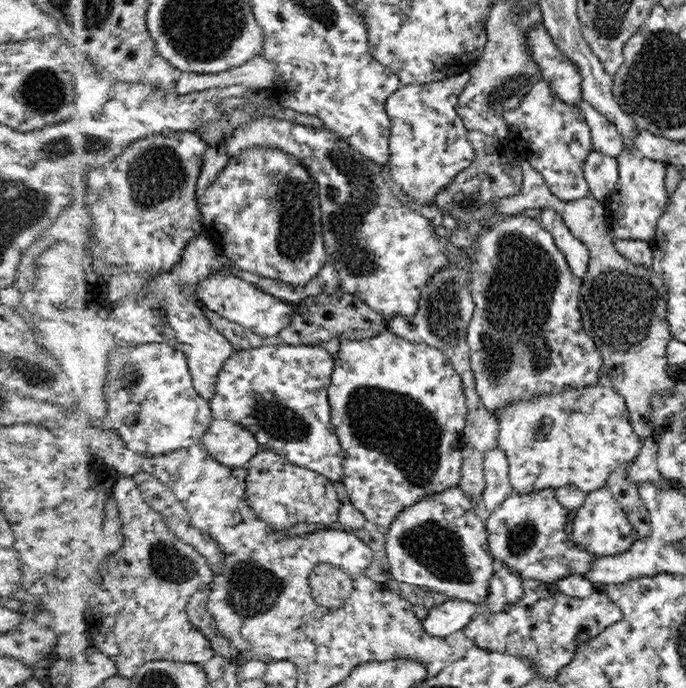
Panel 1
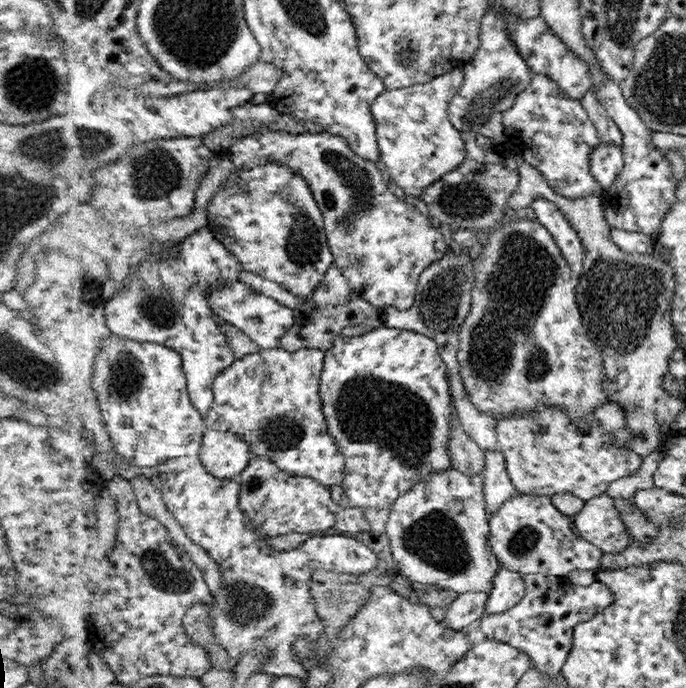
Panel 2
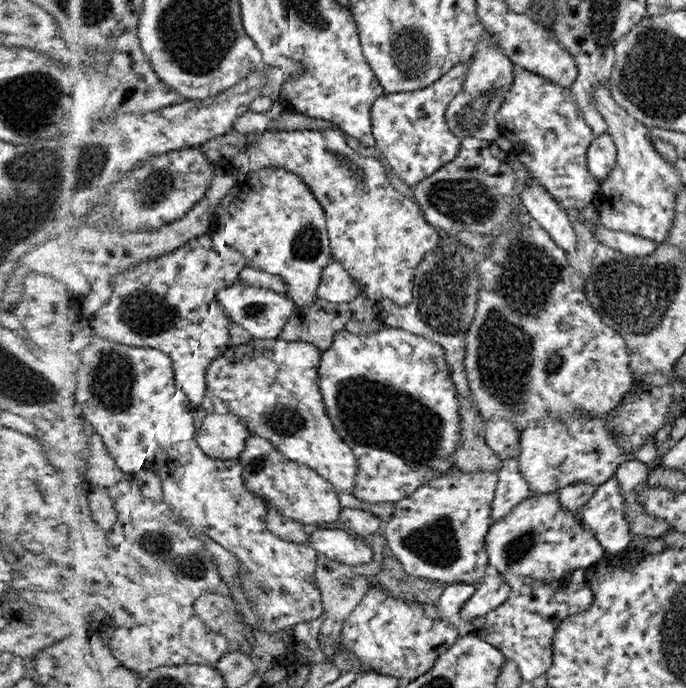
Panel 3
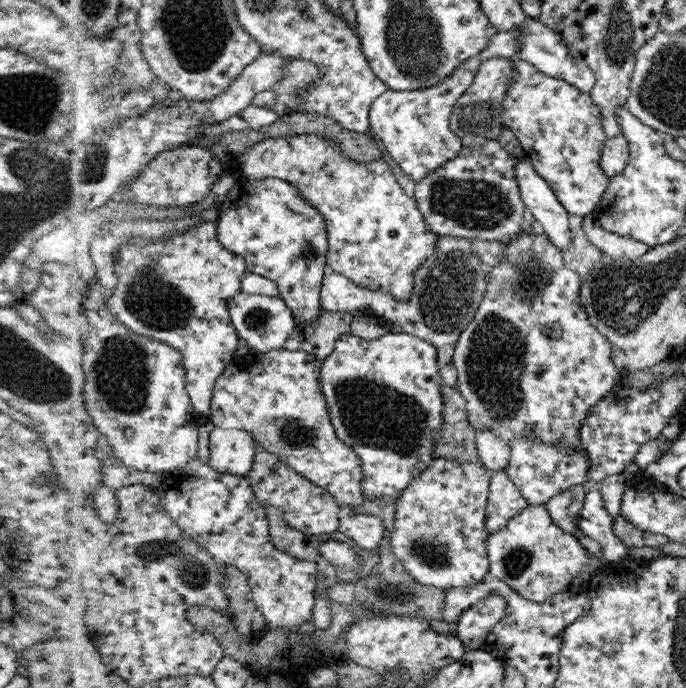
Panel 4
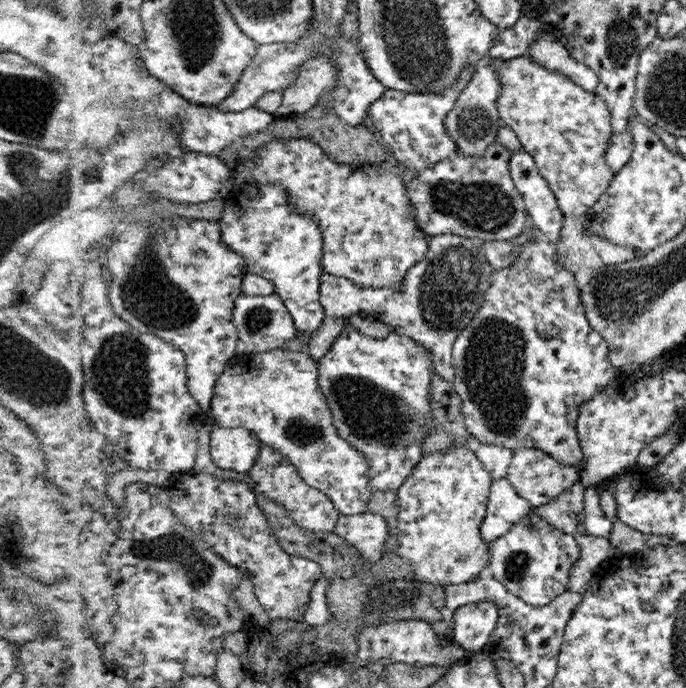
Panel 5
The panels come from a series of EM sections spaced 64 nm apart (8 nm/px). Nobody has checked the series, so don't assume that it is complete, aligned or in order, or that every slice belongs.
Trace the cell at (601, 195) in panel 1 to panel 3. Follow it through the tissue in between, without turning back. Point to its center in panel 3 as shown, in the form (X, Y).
(602, 155)

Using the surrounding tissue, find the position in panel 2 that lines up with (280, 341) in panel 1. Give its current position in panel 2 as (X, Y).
(280, 345)

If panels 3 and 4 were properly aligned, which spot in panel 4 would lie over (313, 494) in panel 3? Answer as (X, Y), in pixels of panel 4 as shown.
(314, 504)

